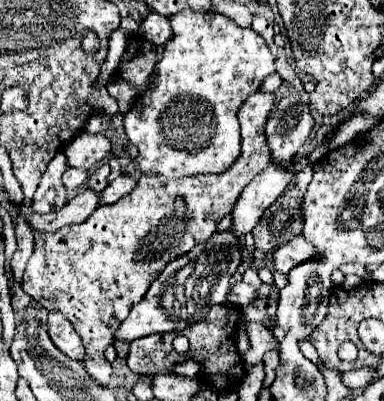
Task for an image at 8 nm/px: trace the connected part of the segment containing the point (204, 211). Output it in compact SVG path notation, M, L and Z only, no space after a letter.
M256 91L240 107L240 127L242 127L242 153L236 163L220 175L196 175L188 179L160 179L160 177L140 177L136 187L112 205L98 207L84 223L62 227L56 233L34 233L34 253L26 265L22 277L22 291L34 301L42 303L48 311L60 311L72 321L74 331L80 335L86 347L86 367L108 367L108 371L88 371L98 383L108 385L112 367L104 357L108 345L114 343L116 327L128 317L132 305L140 303L146 295L150 283L160 275L168 261L188 253L196 243L206 241L214 231L216 223L232 213L240 191L272 161L272 151L268 151L264 123L274 109L274 93Z

